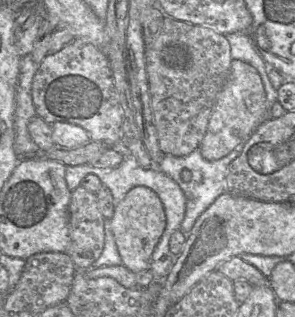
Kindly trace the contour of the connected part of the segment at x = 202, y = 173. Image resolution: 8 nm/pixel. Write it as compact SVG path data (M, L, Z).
M199 148L187 156L176 157L170 154L162 156L155 166L163 173L170 176L186 197L186 210L180 229L187 235L194 226L198 217L215 201L221 194L228 192L227 174L229 165L236 159L242 151L232 150L225 157L208 161L203 158Z

